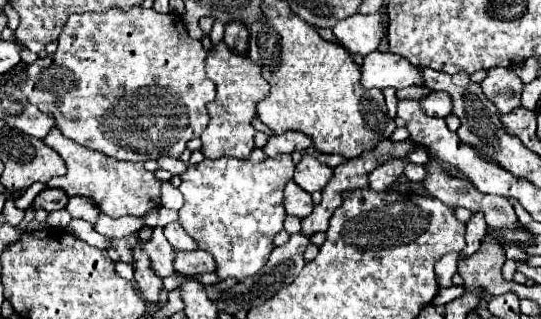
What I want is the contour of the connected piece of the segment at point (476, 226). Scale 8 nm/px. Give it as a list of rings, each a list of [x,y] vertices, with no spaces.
[[[482,212],[472,214],[472,218],[466,224],[466,248],[462,250],[462,256],[470,256],[478,250],[480,240],[486,236],[486,228],[488,224],[484,220],[484,214]]]

